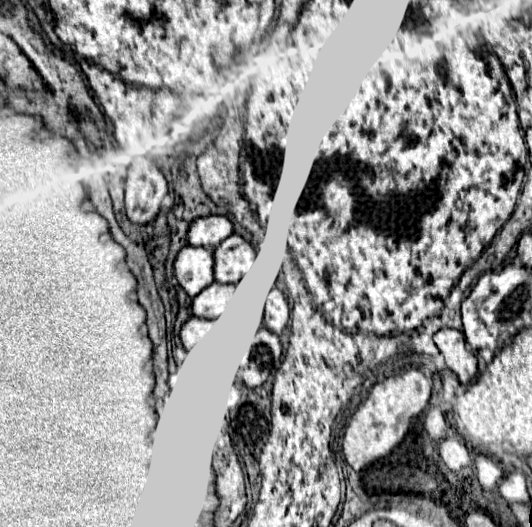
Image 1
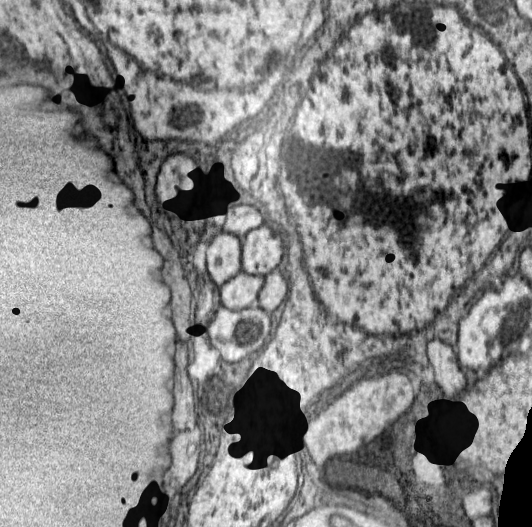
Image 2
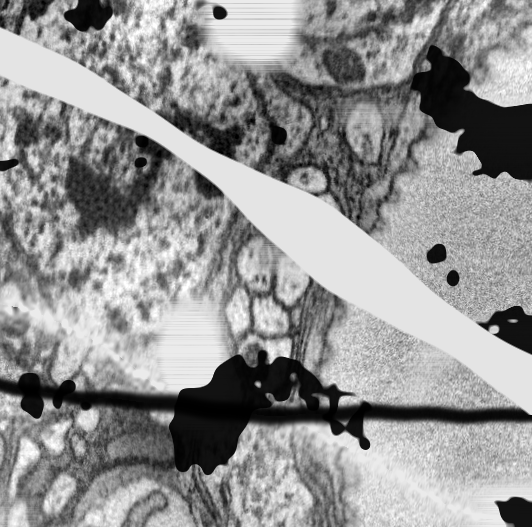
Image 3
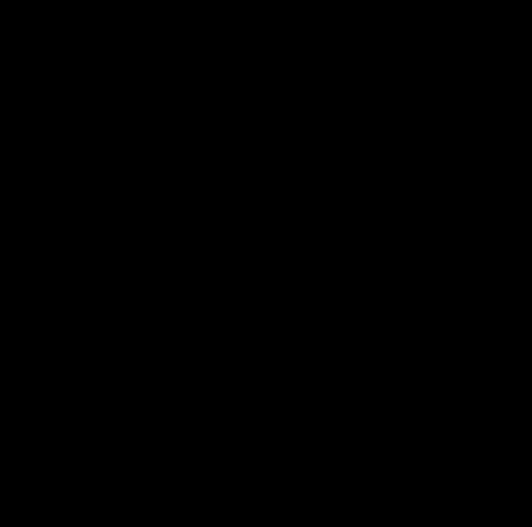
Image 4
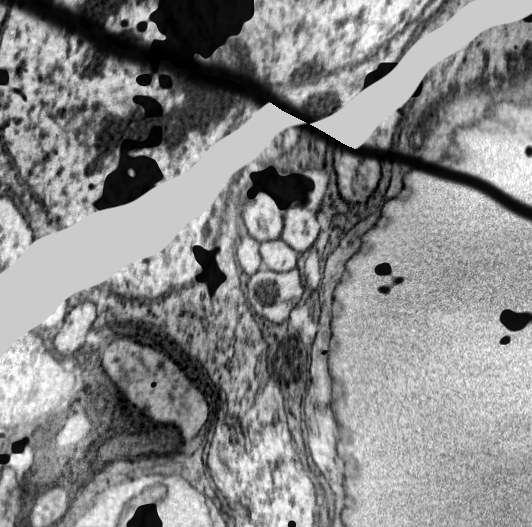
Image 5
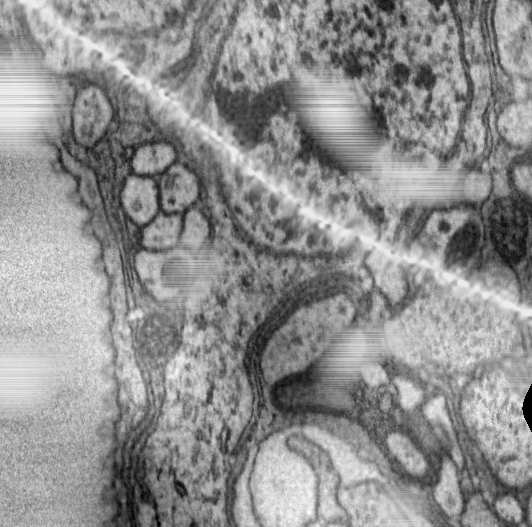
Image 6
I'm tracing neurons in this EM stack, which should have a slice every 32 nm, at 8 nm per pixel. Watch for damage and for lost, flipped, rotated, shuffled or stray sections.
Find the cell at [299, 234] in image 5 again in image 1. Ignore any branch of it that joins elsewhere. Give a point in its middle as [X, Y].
[194, 264]

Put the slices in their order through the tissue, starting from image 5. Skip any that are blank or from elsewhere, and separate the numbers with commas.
5, 2, 1, 6, 3

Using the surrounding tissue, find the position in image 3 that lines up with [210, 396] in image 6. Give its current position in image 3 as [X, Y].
[241, 451]

